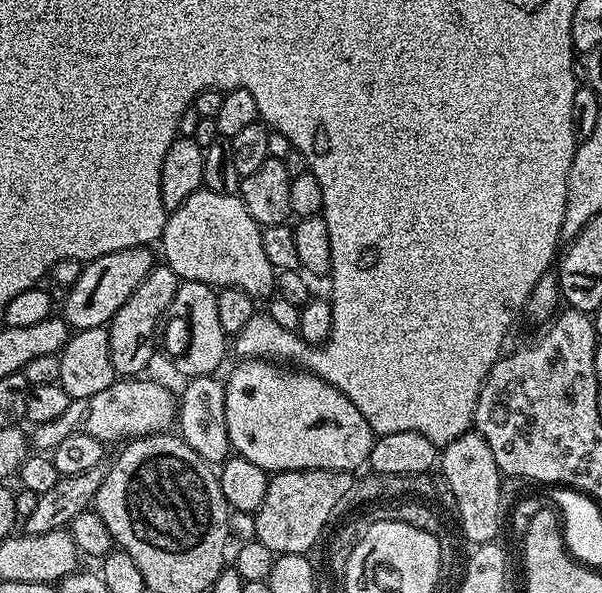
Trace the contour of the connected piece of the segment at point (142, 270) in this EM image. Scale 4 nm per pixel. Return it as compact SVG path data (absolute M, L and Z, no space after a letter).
M137 245L131 249L112 251L108 255L100 255L92 261L87 261L80 271L80 279L69 286L66 306L60 309L71 330L87 329L88 327L109 326L110 320L124 307L124 303L132 295L140 283L150 274L156 264L153 248Z

